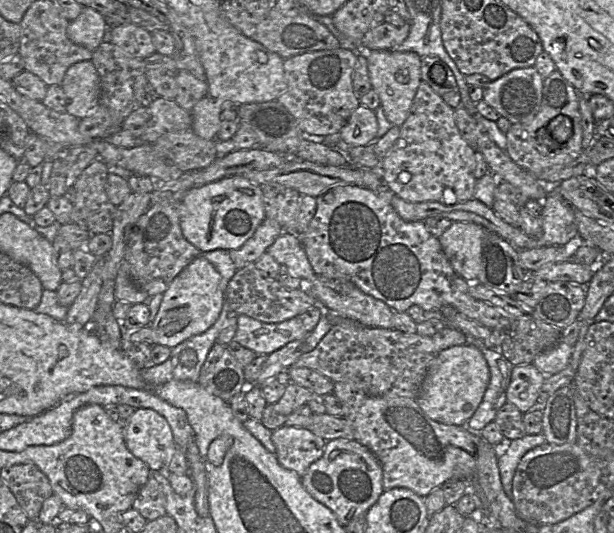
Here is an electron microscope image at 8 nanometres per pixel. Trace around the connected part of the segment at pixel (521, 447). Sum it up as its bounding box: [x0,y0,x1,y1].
[498,433,546,497]

